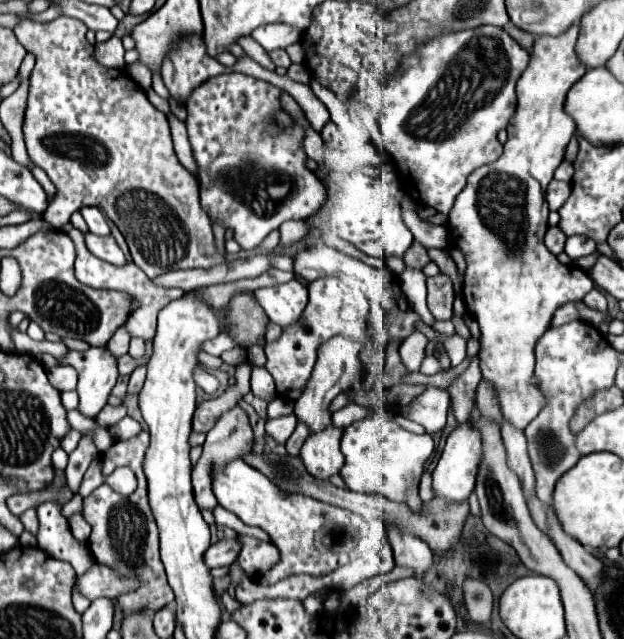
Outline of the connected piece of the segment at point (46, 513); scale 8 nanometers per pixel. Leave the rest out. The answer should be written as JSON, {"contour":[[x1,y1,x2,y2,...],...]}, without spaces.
{"contour":[[45,502,37,506,35,512,39,518,39,546,49,556,69,562,75,568,77,576,85,574,93,564,93,556,89,554,89,548,85,544,73,538,67,518,61,516,61,506,55,502]]}

